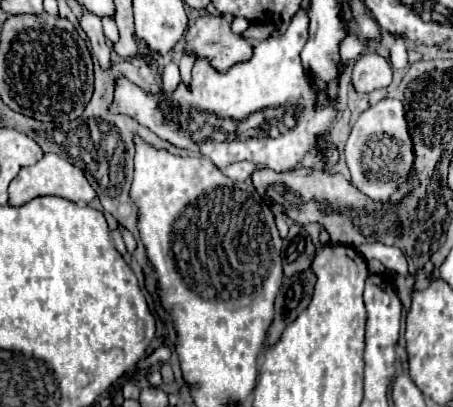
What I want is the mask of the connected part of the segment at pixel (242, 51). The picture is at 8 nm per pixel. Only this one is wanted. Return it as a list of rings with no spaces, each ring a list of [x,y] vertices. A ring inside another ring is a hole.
[[[200,16],[186,34],[184,52],[204,58],[218,72],[240,64],[252,56],[252,44],[242,34],[234,34],[224,16]]]

